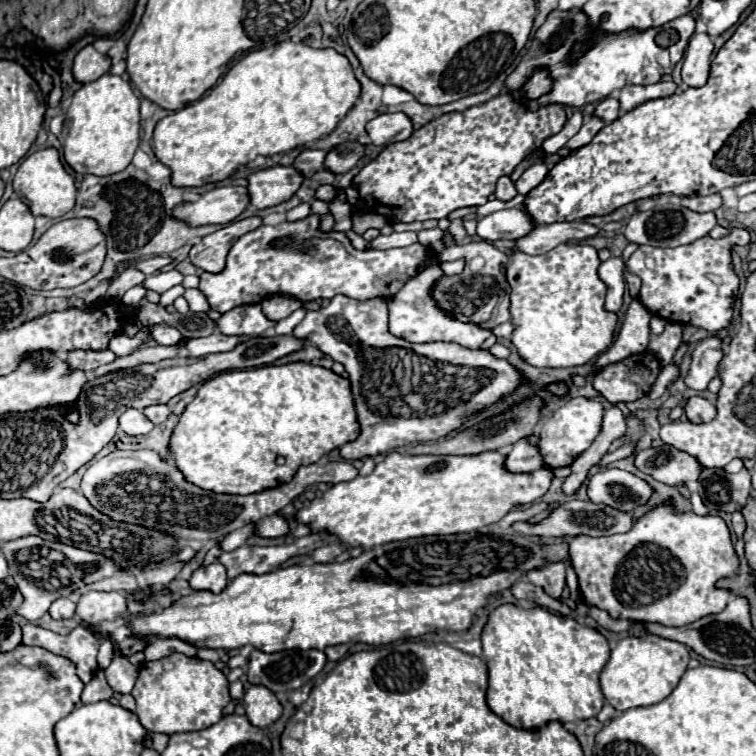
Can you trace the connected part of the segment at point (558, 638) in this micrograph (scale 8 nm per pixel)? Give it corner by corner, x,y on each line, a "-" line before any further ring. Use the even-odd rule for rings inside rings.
503,604
491,612
489,622
481,634
481,642
483,658
489,666
487,704
507,724
523,730
535,730
553,720
565,724
587,720
601,712
605,698
601,694
599,674
609,660
609,646
605,636
601,636
597,630
587,628
573,618
555,616
543,608
523,610
513,604

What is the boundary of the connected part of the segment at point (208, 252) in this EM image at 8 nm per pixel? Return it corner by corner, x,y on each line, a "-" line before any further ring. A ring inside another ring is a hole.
251,216
251,218
245,218
245,220
233,222
233,224
221,228
217,232
201,238
201,242
191,248
189,260
197,268
201,268
209,274
219,274
219,272
225,270
225,258
227,258
233,242
239,236
259,228
261,224
263,224
263,220
259,216

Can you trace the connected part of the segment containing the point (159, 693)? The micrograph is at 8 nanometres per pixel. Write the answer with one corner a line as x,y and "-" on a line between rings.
169,654
161,660
145,662
131,696
137,702
137,718
147,732
195,732
209,728
221,720
221,710
229,704
229,682
221,670
209,660
189,658
185,654

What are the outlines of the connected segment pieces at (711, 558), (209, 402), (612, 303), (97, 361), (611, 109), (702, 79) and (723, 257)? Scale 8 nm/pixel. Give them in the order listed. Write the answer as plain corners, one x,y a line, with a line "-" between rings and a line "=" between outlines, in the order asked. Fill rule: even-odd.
657,506
647,512
625,534
603,538
577,536
569,544
573,570
579,578
579,592
585,604
609,612
611,618
635,622
659,622
663,626
687,626
709,614
719,614
733,598
727,590
717,590
717,580
733,574
739,558
733,550
729,528
721,516
699,516
695,512
673,512
671,506
=
293,362
293,364
285,364
285,366
259,366
259,368
251,368
251,370
233,370
233,372
223,372
217,374
213,378
209,378
207,382
203,382
203,386
199,388
199,394
193,398
193,402
185,408
183,416
179,418
179,424
175,426
173,438
171,438
171,452
177,460
179,470
185,474
185,478
193,484
197,484
199,488
211,490
211,492
221,492
221,494
257,494
263,492
267,488
275,488
283,482
289,482
293,478
293,474
299,470
301,464
313,464
317,462
321,456
329,454
331,450
357,440
361,434
359,428
359,420
357,420
357,412
355,412
355,400
351,394
351,382
339,374
335,374
333,370
327,370
323,366
313,366
307,362
=
609,258
599,266
599,276
607,284
607,298
605,308
611,312
619,312
623,306
623,294
625,294
625,278
623,278
623,260
621,258
=
77,350
77,352
69,352
65,356
65,364
71,370
81,370
81,372
89,372
95,370
103,364
111,364
115,360
115,354
111,350
103,350
103,352
91,352
91,350
=
613,96
605,98
605,100
597,106
595,116
599,116
599,118
605,120
605,122
615,122
615,120
619,118
619,100
613,98
=
693,34
685,60
683,60
683,82
691,88
705,86
709,78
709,66
711,66
711,54
713,54
713,42
707,34
=
731,228
727,236
713,240
711,236
699,238
693,244
687,246
677,246
675,256
671,258
671,248
655,248
655,246
639,246
635,250
635,254
629,258
627,262
627,270
637,274
643,282
639,298
643,302
643,306
655,314
661,316
669,322
677,322
677,324
695,324
699,328
705,328
707,332
719,332
723,328
729,326
733,315
733,297
734,292
739,288
739,278
735,276
733,268
731,268
731,248
735,244
749,244
749,232
745,228

